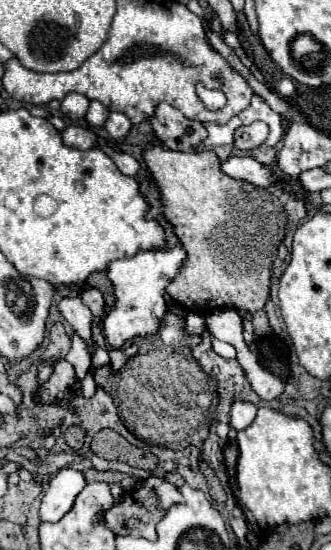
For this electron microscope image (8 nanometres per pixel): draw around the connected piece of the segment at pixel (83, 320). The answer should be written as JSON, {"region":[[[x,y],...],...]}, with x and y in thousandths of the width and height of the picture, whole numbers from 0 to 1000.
{"region":[[[196,540],[178,551],[178,565],[202,580],[202,587],[221,595],[227,609],[239,609],[263,624],[263,638],[281,649],[287,635],[293,635],[293,627],[281,620],[281,605],[275,605],[281,569],[251,555],[251,547],[239,540]]]}

